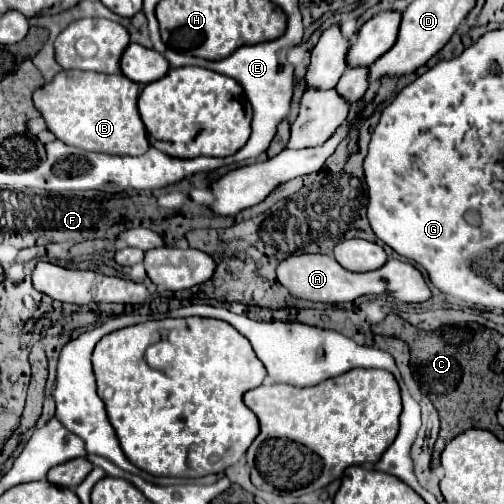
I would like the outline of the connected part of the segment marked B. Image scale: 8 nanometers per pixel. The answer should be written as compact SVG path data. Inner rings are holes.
M61 71L53 81L45 83L33 93L33 103L43 115L47 127L55 137L67 145L79 147L83 151L99 151L109 155L143 155L149 149L149 139L139 117L137 99L139 85L129 81L125 75L101 75L95 71Z

